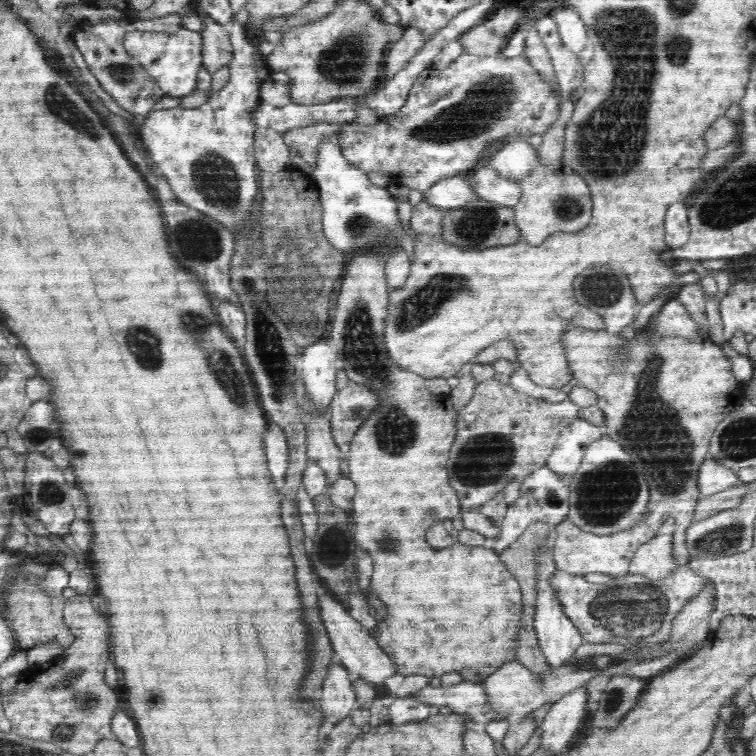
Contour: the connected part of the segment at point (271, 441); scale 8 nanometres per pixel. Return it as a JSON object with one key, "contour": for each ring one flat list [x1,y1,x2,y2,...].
{"contour":[[268,419,268,428,264,434,264,450,268,458,268,468,272,472,274,480,284,480,286,470,288,470,288,445,287,438,282,427,272,419]]}

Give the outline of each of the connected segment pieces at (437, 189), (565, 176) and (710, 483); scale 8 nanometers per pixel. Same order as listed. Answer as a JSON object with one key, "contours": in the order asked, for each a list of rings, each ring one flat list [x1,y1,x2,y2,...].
{"contours":[[[466,175,444,177,423,193,423,200,440,209,462,208,478,199,473,184]],[[536,165,527,177,521,180,521,197,513,206,515,223,522,238,530,246,540,246,551,234,580,232,592,218,593,202,584,177,574,169]],[[712,455,704,459,699,472,698,488,703,496,710,496,740,484,737,473,718,464]]]}

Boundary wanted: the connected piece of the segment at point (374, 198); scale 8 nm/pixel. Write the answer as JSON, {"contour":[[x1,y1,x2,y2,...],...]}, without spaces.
{"contour":[[326,137,318,145,316,164,310,175,316,183,319,199,322,202,321,207,324,208,324,218,322,218,324,236,328,236,328,242,332,242,340,252,350,256,350,252,354,252,354,250,366,250,368,248,370,251,376,251,376,248,378,248,378,251,380,251,382,248,386,248,389,255,390,250,400,247,400,238,402,238,404,230,400,226,396,200,384,188,372,184,363,170,352,166,344,158,340,145,336,140]]}

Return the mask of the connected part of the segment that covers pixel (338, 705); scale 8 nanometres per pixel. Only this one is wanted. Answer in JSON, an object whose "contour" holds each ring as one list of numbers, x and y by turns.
{"contour":[[332,663,322,684,320,710,323,720,336,724,350,716,357,706,357,698,348,679,348,670,342,664]]}

